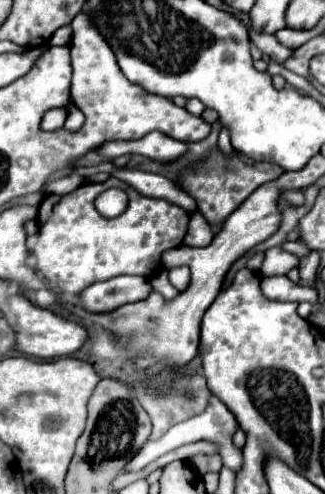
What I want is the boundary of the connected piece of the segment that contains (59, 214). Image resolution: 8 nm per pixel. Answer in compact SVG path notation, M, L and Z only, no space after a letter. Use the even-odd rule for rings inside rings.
M108 177L104 183L84 183L68 195L48 195L39 203L40 231L38 243L32 249L36 271L42 273L54 289L72 295L80 295L84 287L116 275L152 277L162 269L162 253L182 245L188 221L190 213L186 209L166 199L144 197L116 177ZM110 187L118 187L128 195L126 211L114 219L102 217L94 207L94 199Z

